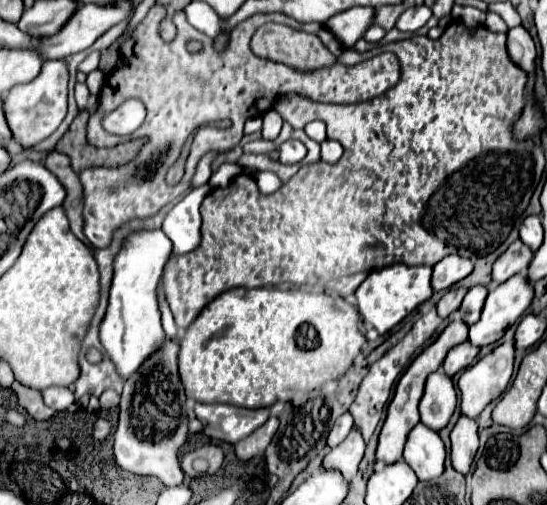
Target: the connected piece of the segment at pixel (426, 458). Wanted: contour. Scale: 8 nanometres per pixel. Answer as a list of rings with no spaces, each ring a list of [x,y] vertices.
[[[417,423],[407,435],[403,459],[417,473],[419,481],[429,481],[443,473],[445,445],[437,431],[431,431],[427,425]]]

